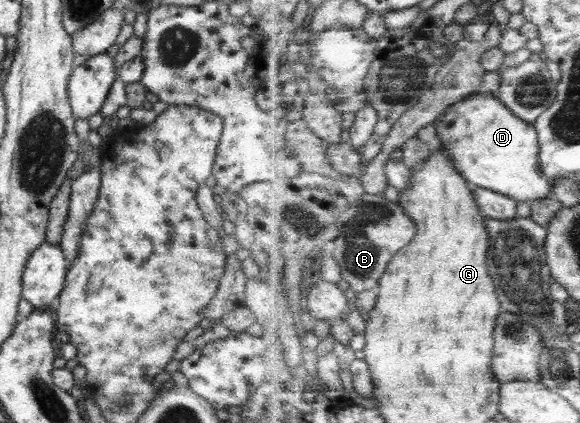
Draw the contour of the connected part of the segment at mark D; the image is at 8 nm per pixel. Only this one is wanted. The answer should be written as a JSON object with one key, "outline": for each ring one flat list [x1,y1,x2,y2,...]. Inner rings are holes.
{"outline":[[483,91,473,93,468,99,448,108,448,112,438,118,433,126,437,133,436,140,442,141,442,147,452,156,460,175,470,185,497,191,506,197,527,203,536,199,546,200,549,193,553,191,551,180,544,175,543,169,540,167,539,132,536,131,533,124,516,116,516,113,512,112,504,101,498,100,494,93]]}

